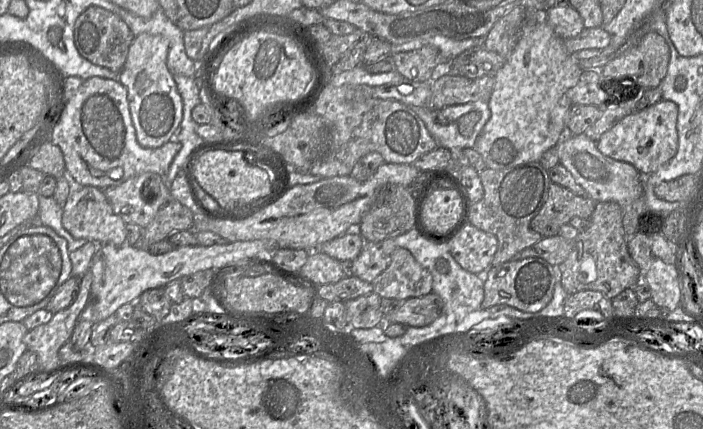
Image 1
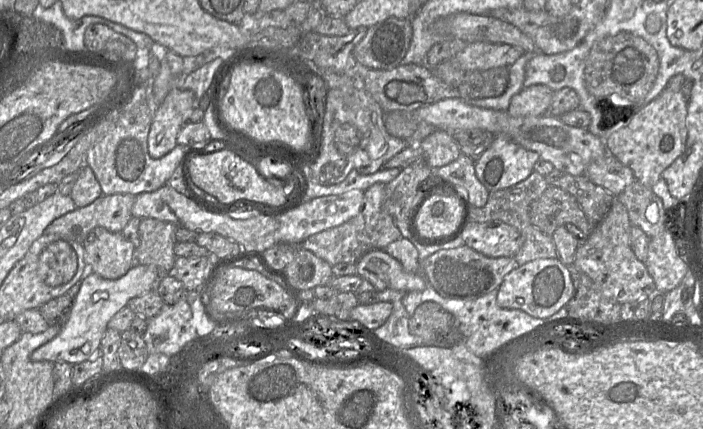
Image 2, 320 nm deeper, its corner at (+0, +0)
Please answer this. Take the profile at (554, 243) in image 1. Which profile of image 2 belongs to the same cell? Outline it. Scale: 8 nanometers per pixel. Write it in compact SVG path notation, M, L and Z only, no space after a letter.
M466 244L453 249L439 250L421 261L422 276L445 298L476 299L498 289L504 277L519 267L514 257L488 257Z

